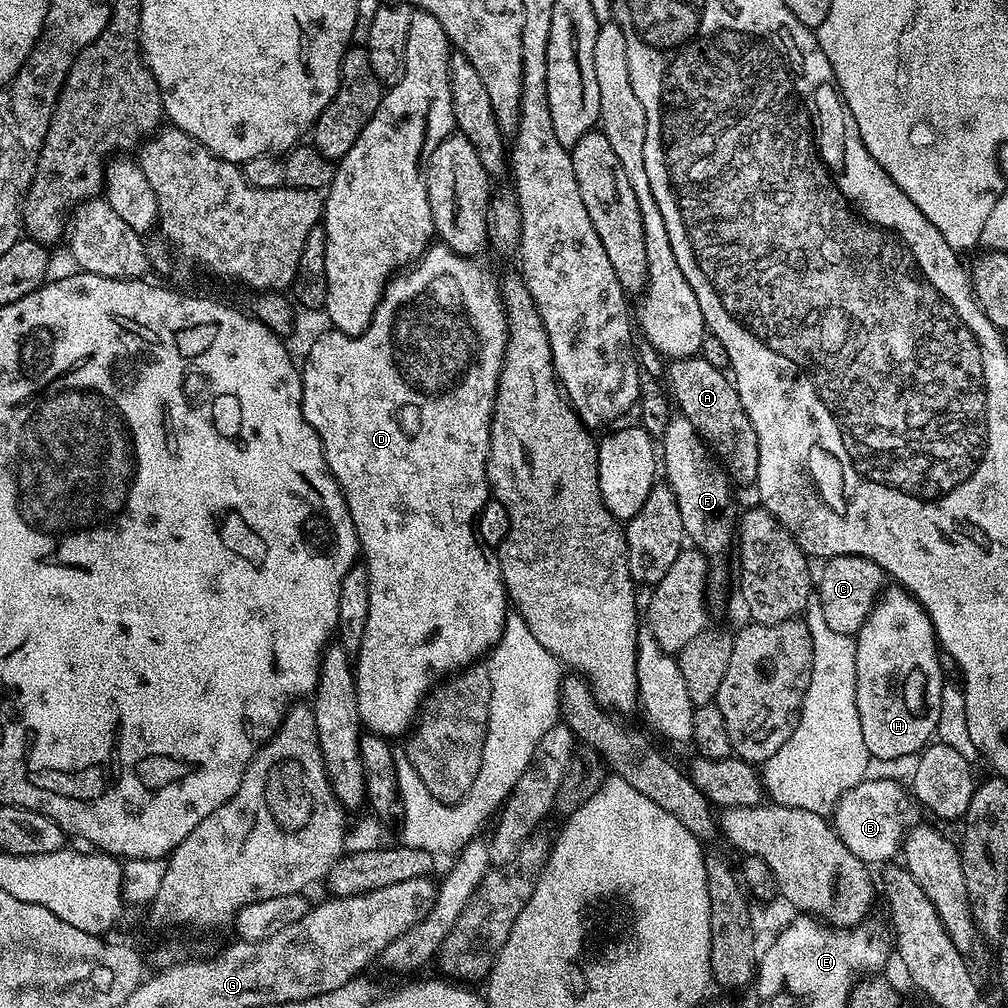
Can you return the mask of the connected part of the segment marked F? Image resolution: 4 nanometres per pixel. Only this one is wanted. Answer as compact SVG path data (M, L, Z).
M679 414L669 415L662 443L662 472L668 475L666 483L678 502L678 514L682 514L685 537L709 558L722 555L734 544L733 485L698 430L694 430L690 418Z

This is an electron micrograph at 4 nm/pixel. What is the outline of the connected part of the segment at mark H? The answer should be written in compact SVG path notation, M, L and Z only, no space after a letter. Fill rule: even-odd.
M899 586L885 587L854 639L858 722L862 726L862 742L866 742L869 757L873 761L915 757L926 742L937 735L942 692L946 683L944 672L940 669L939 656L942 656L942 652L926 610L906 589Z

